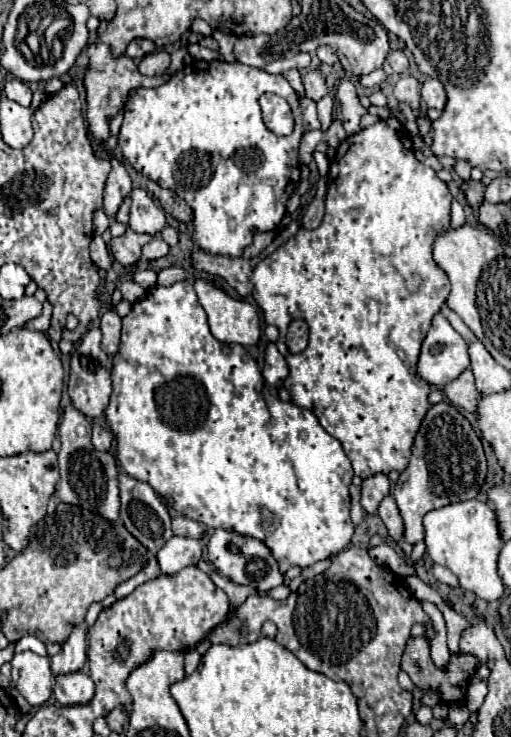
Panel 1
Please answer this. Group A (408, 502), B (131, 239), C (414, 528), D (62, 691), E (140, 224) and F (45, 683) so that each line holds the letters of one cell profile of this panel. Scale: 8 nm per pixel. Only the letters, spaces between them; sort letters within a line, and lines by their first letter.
A C
B
D
E
F

